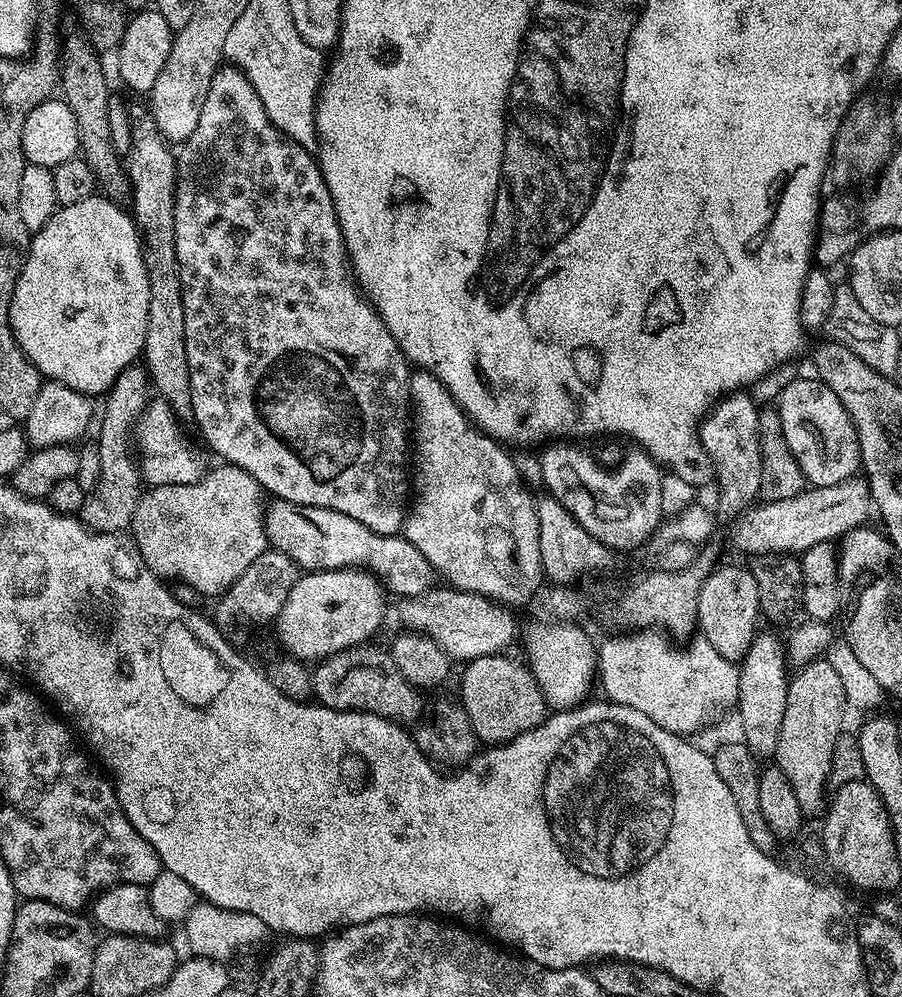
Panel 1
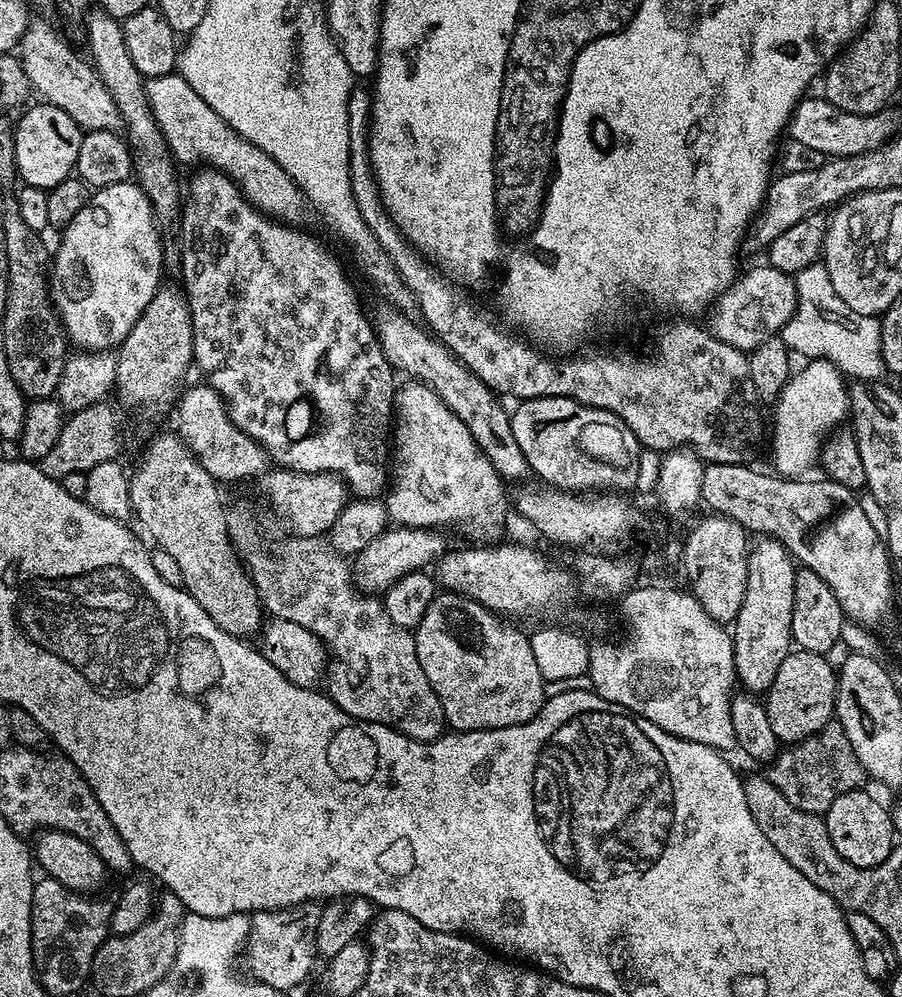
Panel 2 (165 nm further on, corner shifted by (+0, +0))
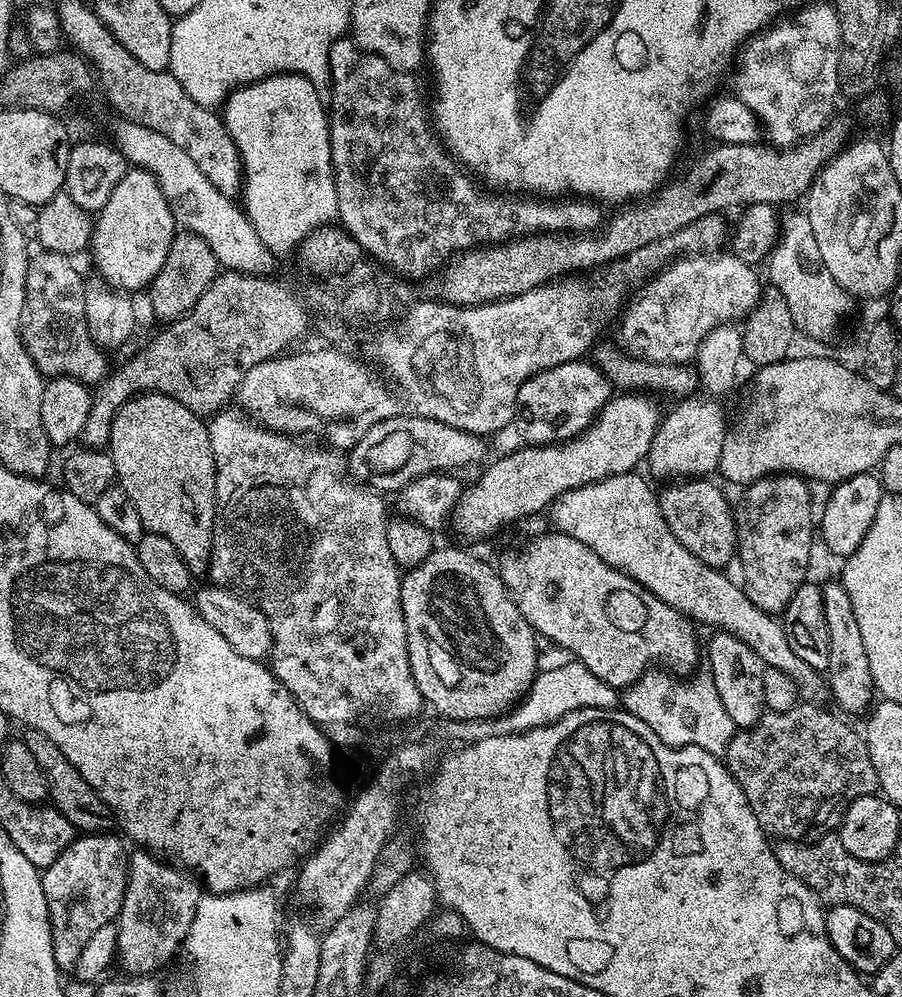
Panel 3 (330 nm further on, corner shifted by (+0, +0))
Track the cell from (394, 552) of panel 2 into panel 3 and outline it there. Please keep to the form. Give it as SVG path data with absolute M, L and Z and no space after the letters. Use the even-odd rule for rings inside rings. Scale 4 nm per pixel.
M616 394L609 400L592 425L579 432L572 440L562 444L538 444L535 446L520 446L517 452L508 452L500 456L492 465L489 463L483 469L484 473L461 491L460 498L453 508L450 517L450 528L468 540L484 540L495 534L499 528L512 524L515 520L524 520L534 512L540 512L551 506L562 494L574 490L578 486L593 484L599 480L608 479L614 475L626 475L639 469L647 461L651 442L662 421L662 411L648 394Z

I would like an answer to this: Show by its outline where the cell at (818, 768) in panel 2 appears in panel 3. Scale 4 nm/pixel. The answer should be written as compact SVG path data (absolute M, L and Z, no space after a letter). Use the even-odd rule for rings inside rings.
M798 702L785 712L765 711L754 726L739 729L728 747L728 773L742 786L746 802L750 802L762 830L769 837L804 840L819 828L839 829L844 811L858 798L873 795L880 787L863 735L834 713L816 706L812 702Z

